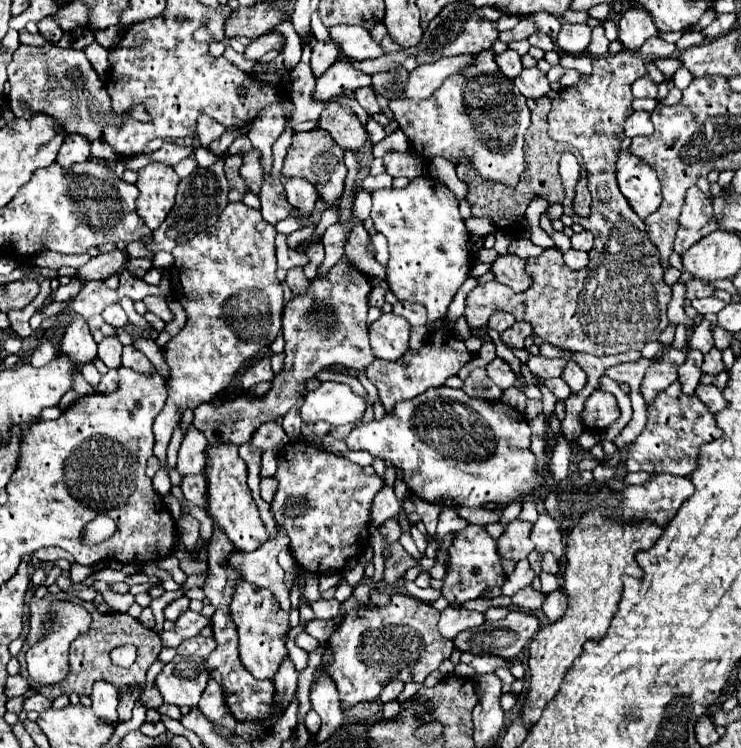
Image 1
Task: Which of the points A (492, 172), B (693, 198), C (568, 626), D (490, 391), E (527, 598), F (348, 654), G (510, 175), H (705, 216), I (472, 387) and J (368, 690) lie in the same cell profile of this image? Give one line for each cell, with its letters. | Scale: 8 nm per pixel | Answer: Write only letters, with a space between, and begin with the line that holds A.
A G
B H
C
D I
E
F J

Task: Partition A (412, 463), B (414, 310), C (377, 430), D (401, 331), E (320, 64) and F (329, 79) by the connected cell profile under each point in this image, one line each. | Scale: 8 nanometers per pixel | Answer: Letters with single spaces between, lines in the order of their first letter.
A C
B
D
E
F

